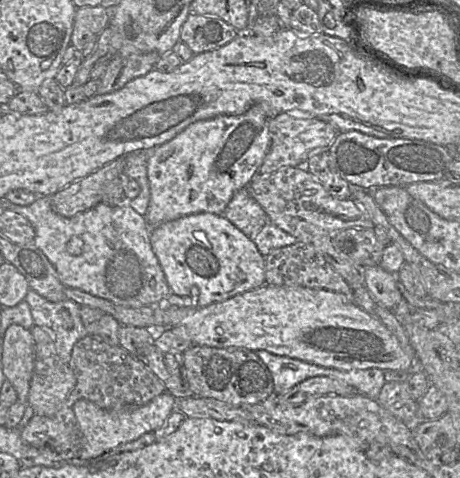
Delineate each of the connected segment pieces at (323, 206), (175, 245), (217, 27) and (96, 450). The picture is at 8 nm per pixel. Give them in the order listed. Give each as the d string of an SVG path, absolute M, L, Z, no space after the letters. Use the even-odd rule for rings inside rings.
M282 167L272 173L260 175L259 179L252 178L245 188L263 208L271 224L294 236L301 243L309 244L314 237L334 236L349 228L373 229L375 227L352 200L333 197L311 173L297 167Z
M197 213L150 229L150 243L173 294L196 297L198 307L265 285L265 258L223 215Z
M190 14L180 30L180 41L194 54L220 48L239 35L229 23L215 15Z
M165 391L142 405L124 405L112 409L103 409L93 402L80 399L74 404L74 413L82 432L82 446L79 457L92 460L106 455L112 449L133 440L147 432L162 426L168 416L176 409L177 398Z

